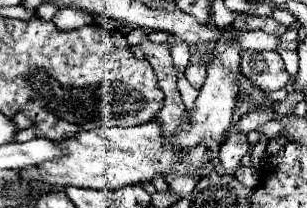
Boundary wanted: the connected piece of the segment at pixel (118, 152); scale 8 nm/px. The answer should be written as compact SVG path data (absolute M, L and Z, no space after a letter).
M219 40L213 48L213 62L207 66L207 80L203 84L203 88L199 90L199 96L195 100L195 108L191 112L191 116L187 116L187 120L183 120L179 124L179 132L175 132L175 136L167 138L163 136L163 126L155 120L143 124L143 126L133 126L133 128L95 128L89 132L81 132L75 138L63 140L59 144L63 144L67 148L67 156L59 158L59 160L51 160L45 162L41 166L33 166L27 170L21 170L21 176L25 180L41 180L45 184L55 184L55 186L79 186L79 188L97 188L97 190L119 190L127 184L145 184L151 182L153 176L157 174L169 174L169 172L193 172L195 168L205 166L207 162L211 162L217 152L219 146L223 144L227 130L231 128L233 122L233 110L235 110L235 98L237 98L237 78L239 78L239 58L241 48L237 48L235 44L227 42L227 40Z

